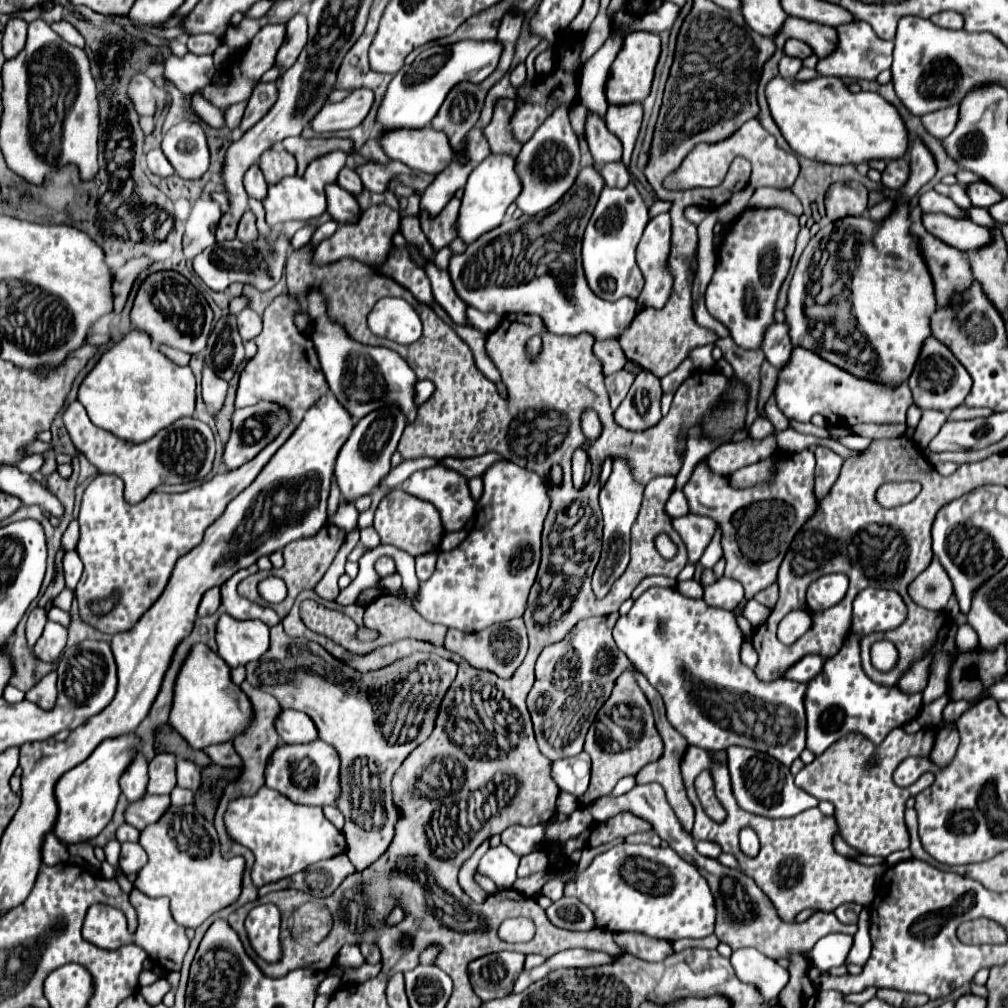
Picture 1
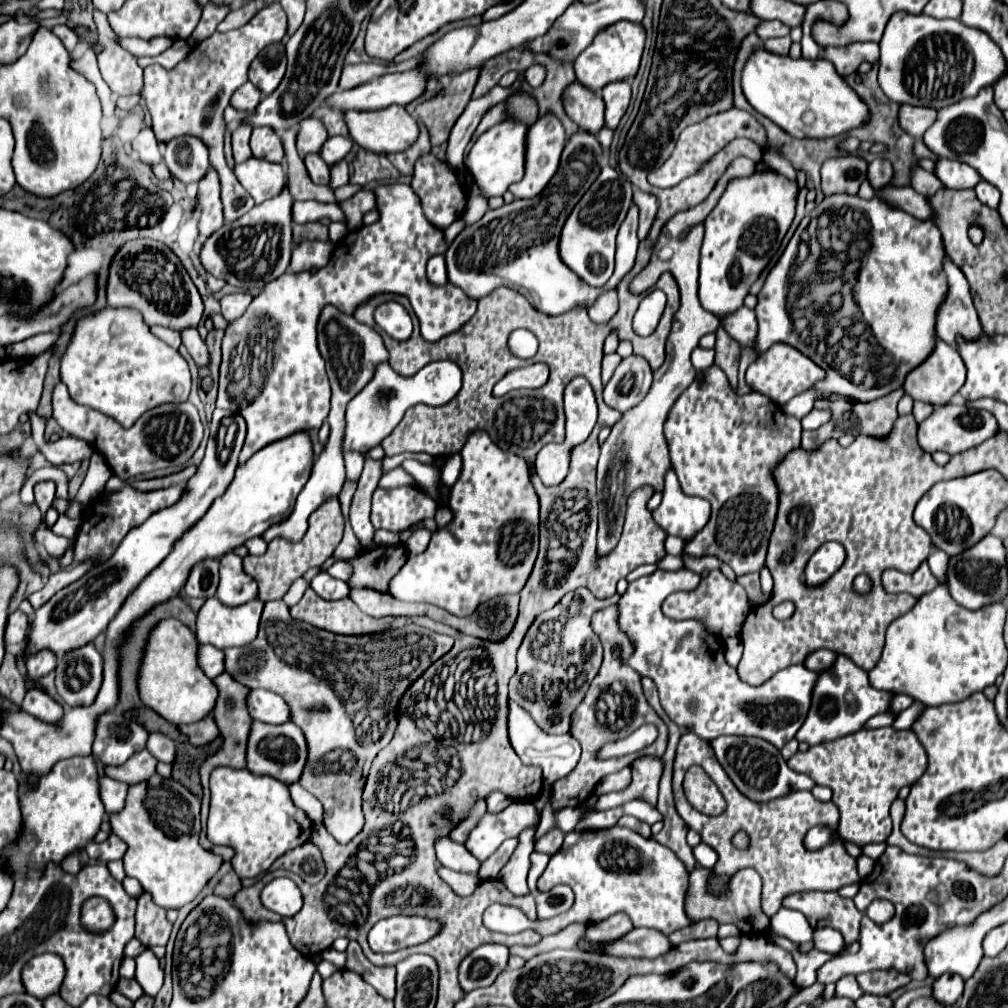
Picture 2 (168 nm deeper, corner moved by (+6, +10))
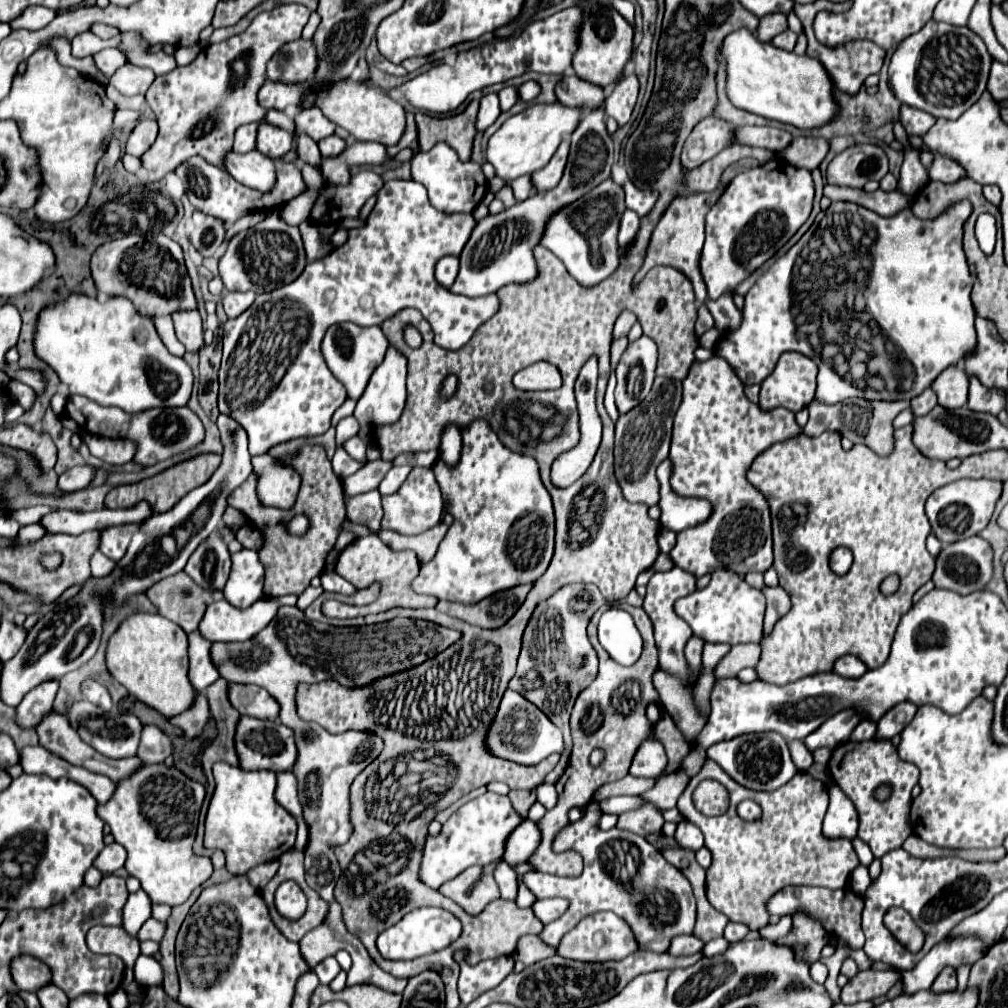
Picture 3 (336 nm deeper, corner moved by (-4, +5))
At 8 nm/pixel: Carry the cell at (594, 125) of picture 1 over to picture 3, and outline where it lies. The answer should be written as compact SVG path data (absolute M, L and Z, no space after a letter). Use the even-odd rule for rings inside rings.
M566 74L556 84L556 98L564 106L580 106L582 110L594 110L604 104L604 90L586 80L580 80L576 74Z

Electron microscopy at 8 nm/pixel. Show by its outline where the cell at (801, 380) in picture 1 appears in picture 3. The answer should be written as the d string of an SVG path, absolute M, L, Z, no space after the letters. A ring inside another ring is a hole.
M784 352L774 368L774 372L762 382L760 390L760 406L762 410L772 410L772 408L788 408L792 412L798 412L800 408L806 408L812 398L814 398L814 388L816 388L816 364L798 352Z

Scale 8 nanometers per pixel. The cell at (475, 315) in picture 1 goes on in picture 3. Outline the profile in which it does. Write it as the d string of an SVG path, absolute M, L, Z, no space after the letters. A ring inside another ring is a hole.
M388 180L384 188L378 192L378 202L374 210L370 212L370 216L366 218L366 224L356 230L350 230L348 240L340 248L334 248L330 254L326 254L320 260L308 262L300 278L294 280L292 284L282 286L270 294L256 296L254 304L242 316L232 318L222 326L224 358L222 358L222 366L218 372L218 382L220 382L218 410L228 416L234 410L234 420L238 420L238 424L248 434L252 456L262 454L270 446L292 440L292 438L320 436L330 428L332 414L346 400L346 388L328 370L320 352L320 342L332 324L354 322L362 326L380 326L398 310L412 306L412 308L418 308L422 316L430 322L430 326L434 328L434 342L438 346L446 350L458 350L472 338L472 334L476 332L480 324L484 324L488 318L492 318L498 312L496 294L482 296L482 298L464 298L464 296L452 294L450 290L440 286L434 278L436 262L446 254L460 254L474 226L476 226L476 220L472 218L472 214L442 214L440 210L434 210L434 206L430 206L428 202L428 196L422 184L414 180ZM242 352L254 352L254 354L266 352L270 356L268 360L262 358L258 362L260 366L264 364L264 370L270 374L268 382L274 382L274 386L270 386L270 390L266 392L264 388L258 390L258 394L246 404L232 406L234 404L232 400L236 398L232 394L232 380L230 380L232 368L242 368L244 366L240 364L242 360L252 360L252 354L248 358L240 358Z

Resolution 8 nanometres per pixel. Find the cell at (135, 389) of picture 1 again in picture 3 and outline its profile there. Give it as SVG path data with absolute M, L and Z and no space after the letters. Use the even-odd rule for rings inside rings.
M70 294L62 302L46 304L38 314L32 346L34 354L58 374L62 384L68 386L70 394L86 396L100 406L116 406L128 414L136 414L156 406L186 406L192 394L194 376L190 366L182 358L166 350L152 320L140 316L134 304L124 296L114 296L106 302L98 302L96 298L90 298L86 294Z

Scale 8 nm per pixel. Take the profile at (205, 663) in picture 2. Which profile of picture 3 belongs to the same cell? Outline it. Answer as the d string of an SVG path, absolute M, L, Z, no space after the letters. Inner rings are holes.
M198 630L188 634L188 680L198 692L204 692L212 682L220 678L210 658L211 645L211 642L200 636Z

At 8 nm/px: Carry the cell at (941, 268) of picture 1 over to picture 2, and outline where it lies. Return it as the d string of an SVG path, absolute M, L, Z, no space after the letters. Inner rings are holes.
M944 259L944 273L948 279L948 293L944 303L938 309L936 319L936 335L946 341L948 345L954 345L956 335L964 335L966 339L976 339L982 331L976 309L972 305L968 281L964 273L952 261Z

